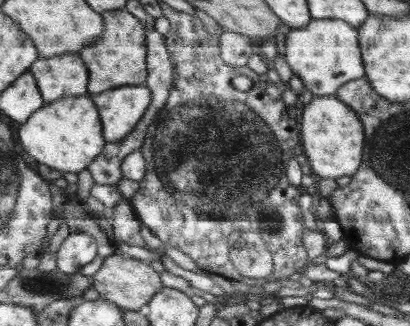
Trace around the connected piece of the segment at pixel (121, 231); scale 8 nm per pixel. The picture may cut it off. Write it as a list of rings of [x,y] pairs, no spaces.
[[[122,199],[113,207],[114,215],[111,220],[114,238],[118,242],[128,243],[138,247],[148,248],[152,252],[154,249],[148,247],[140,235],[141,221],[137,218],[133,207],[127,199]]]

